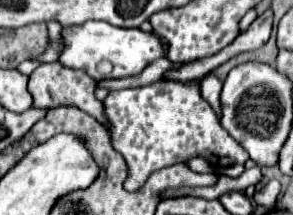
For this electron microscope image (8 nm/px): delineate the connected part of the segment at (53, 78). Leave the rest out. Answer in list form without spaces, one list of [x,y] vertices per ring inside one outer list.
[[[60,62],[52,64],[40,64],[32,76],[30,76],[30,94],[34,96],[34,106],[36,108],[56,108],[62,104],[72,104],[90,116],[94,116],[98,122],[104,124],[104,114],[102,114],[102,102],[94,98],[96,90],[96,80],[90,78],[84,70],[68,70],[66,66],[60,66]]]

